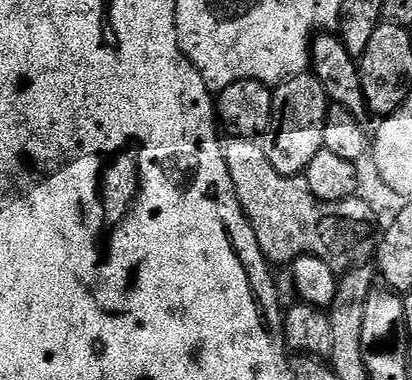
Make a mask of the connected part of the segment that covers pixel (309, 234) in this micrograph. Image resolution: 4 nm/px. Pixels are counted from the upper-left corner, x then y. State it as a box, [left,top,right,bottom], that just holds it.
[224,139,376,274]

